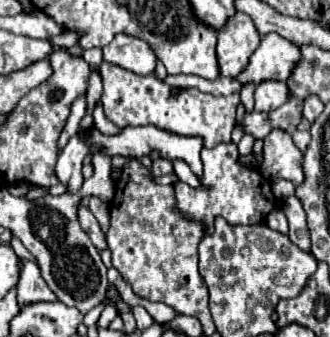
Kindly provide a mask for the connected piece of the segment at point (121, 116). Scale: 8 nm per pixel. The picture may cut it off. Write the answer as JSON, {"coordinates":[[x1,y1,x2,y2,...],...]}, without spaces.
{"coordinates":[[110,62,100,64,102,76,102,106,104,114,116,126,144,126,154,124,162,130,182,136,202,136,206,148,214,148,220,142,230,142,230,132,236,120,236,108,240,104,238,94,214,96,204,94,198,88,186,88,176,96,170,96,170,86,154,76,138,76,130,70,114,66]]}

